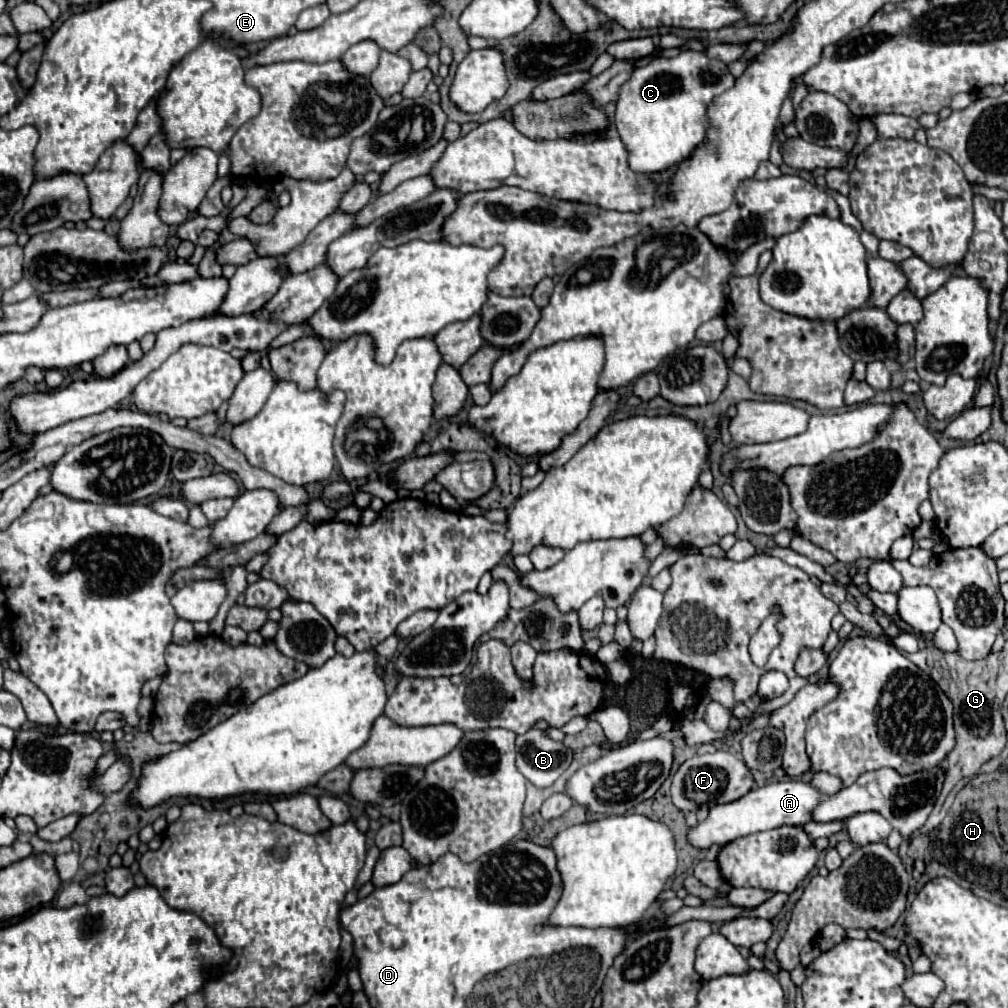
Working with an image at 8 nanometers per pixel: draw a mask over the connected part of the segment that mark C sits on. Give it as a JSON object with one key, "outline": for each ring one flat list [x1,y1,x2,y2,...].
{"outline":[[685,50,675,58,657,58,645,68,637,68,617,94,615,128,629,152,629,168,633,172,661,172,671,164,685,160,707,132,705,112,711,100,735,84,733,74,721,60,711,60,703,52]]}

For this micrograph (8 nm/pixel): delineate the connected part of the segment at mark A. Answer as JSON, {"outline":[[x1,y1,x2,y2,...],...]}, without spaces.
{"outline":[[775,782,761,788,749,790,741,800,733,800,733,804,717,804,717,808,709,810,709,816,697,826,689,828,687,840,693,848,711,848,713,844,727,844,739,836,747,836,761,830,779,828,783,824,801,826,811,822,813,808,823,800,823,794,807,782]]}

